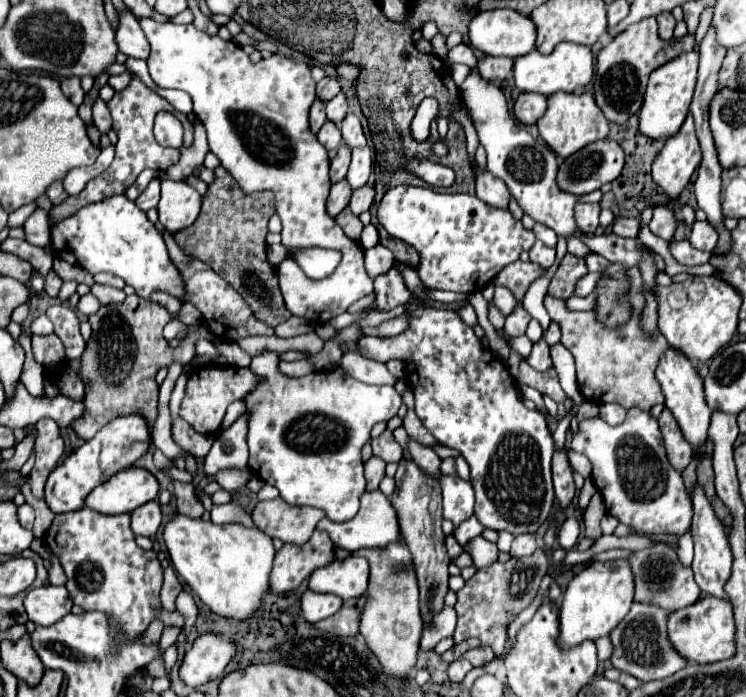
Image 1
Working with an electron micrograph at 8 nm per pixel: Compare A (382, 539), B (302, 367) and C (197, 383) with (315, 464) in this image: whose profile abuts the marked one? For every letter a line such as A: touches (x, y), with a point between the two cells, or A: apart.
A: touches (349, 519)
B: touches (291, 375)
C: touches (255, 381)

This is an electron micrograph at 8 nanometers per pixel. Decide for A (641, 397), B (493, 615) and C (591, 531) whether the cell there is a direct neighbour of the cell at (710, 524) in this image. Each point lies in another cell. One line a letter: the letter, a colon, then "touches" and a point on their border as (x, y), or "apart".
A: apart
B: apart
C: apart

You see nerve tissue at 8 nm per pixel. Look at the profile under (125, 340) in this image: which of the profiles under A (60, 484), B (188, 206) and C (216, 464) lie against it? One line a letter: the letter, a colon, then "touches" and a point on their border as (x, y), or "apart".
A: touches (119, 415)
B: apart
C: apart

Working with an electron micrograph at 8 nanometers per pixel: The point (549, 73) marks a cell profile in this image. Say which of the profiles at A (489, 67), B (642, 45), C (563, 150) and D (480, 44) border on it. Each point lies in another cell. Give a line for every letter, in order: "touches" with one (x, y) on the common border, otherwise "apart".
A: touches (512, 69)
B: touches (594, 75)
C: touches (567, 92)
D: touches (524, 54)

